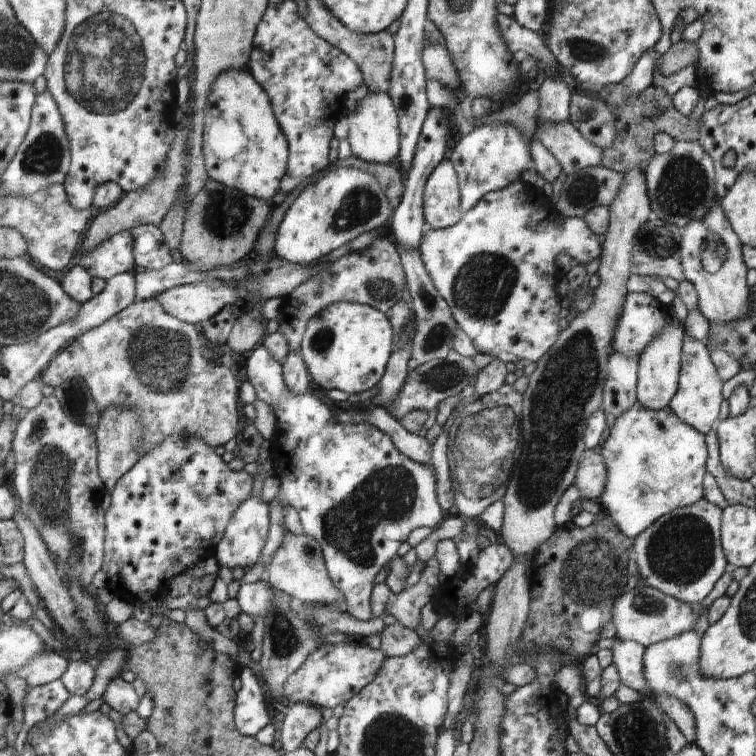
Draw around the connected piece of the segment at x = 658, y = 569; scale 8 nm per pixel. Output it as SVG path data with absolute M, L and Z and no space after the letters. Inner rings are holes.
M702 498L694 505L677 508L657 518L634 539L634 552L642 582L680 602L700 604L710 594L718 578L727 571L728 564L720 544L720 516L722 510Z

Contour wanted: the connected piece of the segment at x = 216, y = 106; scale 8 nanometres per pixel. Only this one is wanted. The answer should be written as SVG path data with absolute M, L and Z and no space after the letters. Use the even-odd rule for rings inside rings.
M227 70L222 73L222 78L216 78L214 83L214 94L210 94L210 110L206 110L206 164L210 166L209 178L213 181L222 183L224 186L234 187L236 190L242 190L244 194L249 194L252 198L259 198L265 201L270 200L276 192L278 186L281 186L280 180L284 180L285 174L288 172L288 139L284 136L272 107L270 106L270 99L264 89L258 84L254 75L251 75L248 70Z

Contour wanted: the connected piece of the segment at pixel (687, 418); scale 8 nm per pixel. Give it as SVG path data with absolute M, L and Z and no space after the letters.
M684 336L684 354L681 361L680 389L669 407L694 430L700 434L710 433L710 428L720 416L722 402L722 381L717 367L714 366L710 350L698 339Z

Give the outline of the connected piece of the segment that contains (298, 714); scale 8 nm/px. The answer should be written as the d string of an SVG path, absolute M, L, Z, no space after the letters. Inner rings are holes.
M302 703L288 704L287 709L280 728L280 744L288 753L302 747L306 736L320 727L324 712Z

